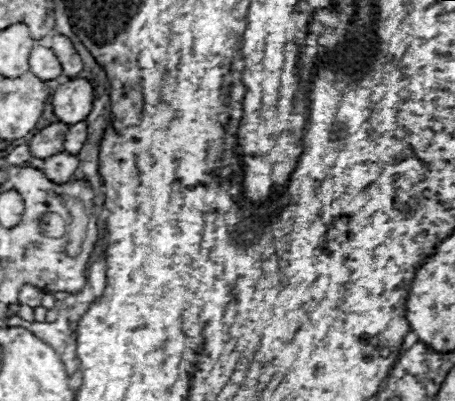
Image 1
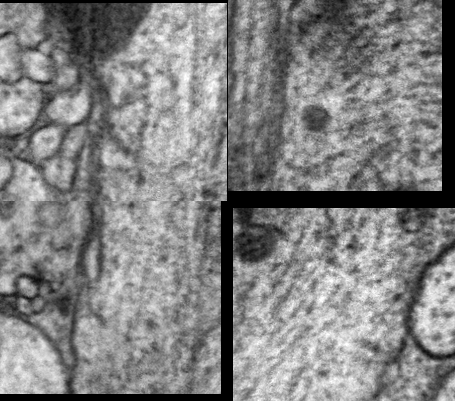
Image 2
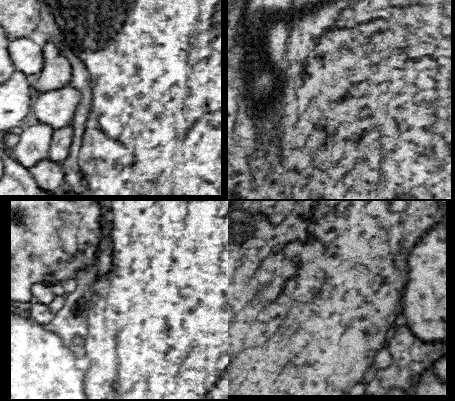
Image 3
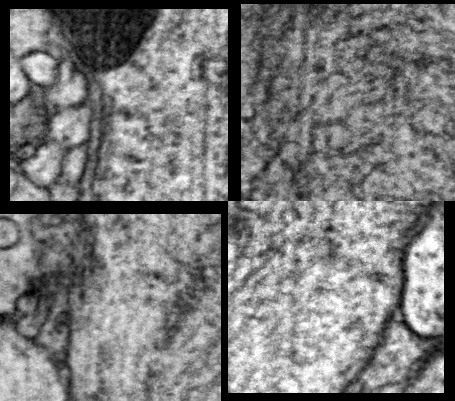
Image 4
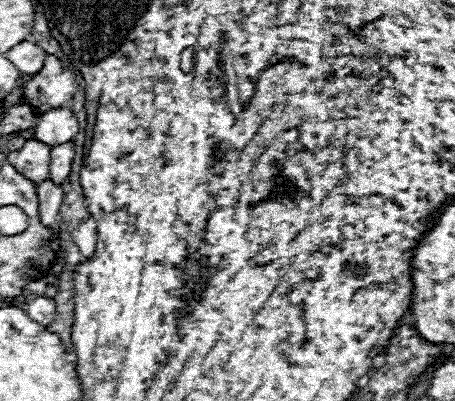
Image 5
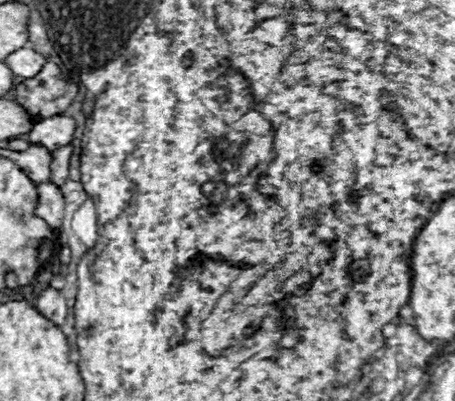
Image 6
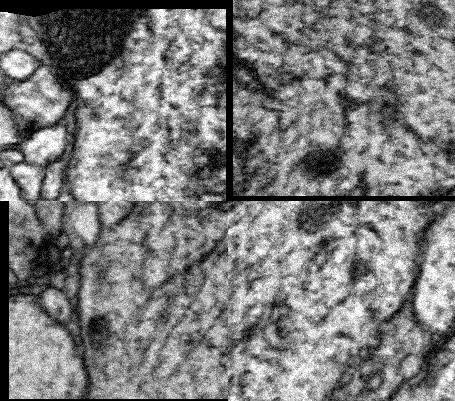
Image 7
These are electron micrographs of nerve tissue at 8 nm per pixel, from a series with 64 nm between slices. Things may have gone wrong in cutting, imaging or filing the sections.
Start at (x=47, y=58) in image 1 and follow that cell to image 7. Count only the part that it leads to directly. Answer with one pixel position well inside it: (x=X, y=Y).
(x=18, y=64)

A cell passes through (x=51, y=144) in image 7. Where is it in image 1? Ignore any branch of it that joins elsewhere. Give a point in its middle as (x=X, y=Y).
(x=72, y=103)

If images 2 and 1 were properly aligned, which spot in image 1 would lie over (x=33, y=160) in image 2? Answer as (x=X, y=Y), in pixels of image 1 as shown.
(x=31, y=165)

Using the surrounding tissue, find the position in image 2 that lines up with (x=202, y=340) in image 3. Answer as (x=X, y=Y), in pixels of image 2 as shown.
(x=189, y=339)

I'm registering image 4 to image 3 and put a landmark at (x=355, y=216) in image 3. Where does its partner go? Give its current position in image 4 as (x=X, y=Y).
(x=353, y=214)

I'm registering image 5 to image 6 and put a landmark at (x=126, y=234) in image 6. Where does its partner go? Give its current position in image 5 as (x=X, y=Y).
(x=127, y=236)

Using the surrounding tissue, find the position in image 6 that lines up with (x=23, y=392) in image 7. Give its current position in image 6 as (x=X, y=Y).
(x=20, y=397)

